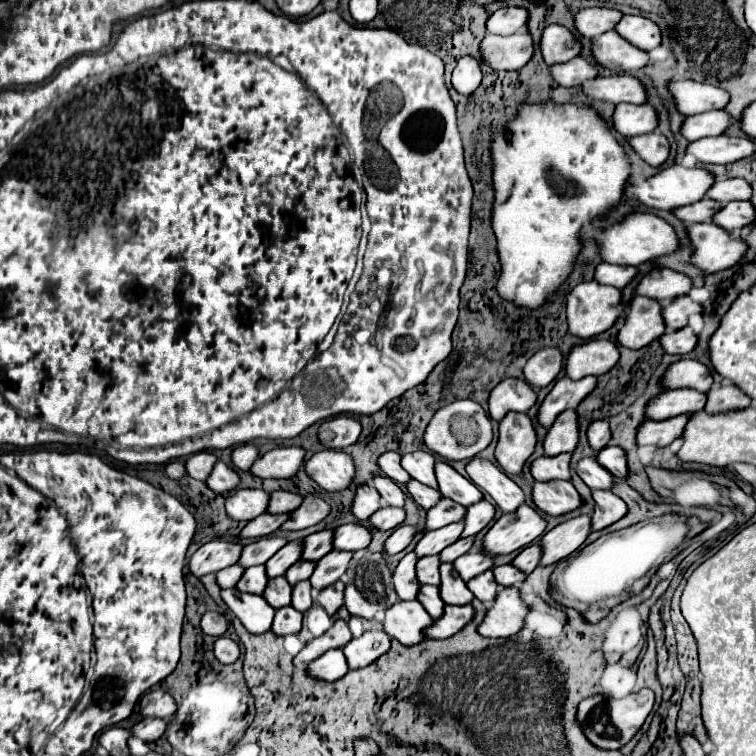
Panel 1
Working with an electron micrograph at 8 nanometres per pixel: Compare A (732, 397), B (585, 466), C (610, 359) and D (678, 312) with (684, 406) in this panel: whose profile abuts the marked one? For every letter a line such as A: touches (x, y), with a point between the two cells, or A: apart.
A: touches (706, 400)
B: apart
C: apart
D: apart

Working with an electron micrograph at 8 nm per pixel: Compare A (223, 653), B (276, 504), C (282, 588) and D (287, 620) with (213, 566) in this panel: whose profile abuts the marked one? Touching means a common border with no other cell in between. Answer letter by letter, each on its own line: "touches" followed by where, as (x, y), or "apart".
A: apart
B: apart
C: apart
D: apart

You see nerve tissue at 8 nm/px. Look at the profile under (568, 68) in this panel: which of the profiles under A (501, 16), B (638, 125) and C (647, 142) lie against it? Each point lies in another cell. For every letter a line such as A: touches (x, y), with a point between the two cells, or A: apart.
A: apart
B: apart
C: apart

